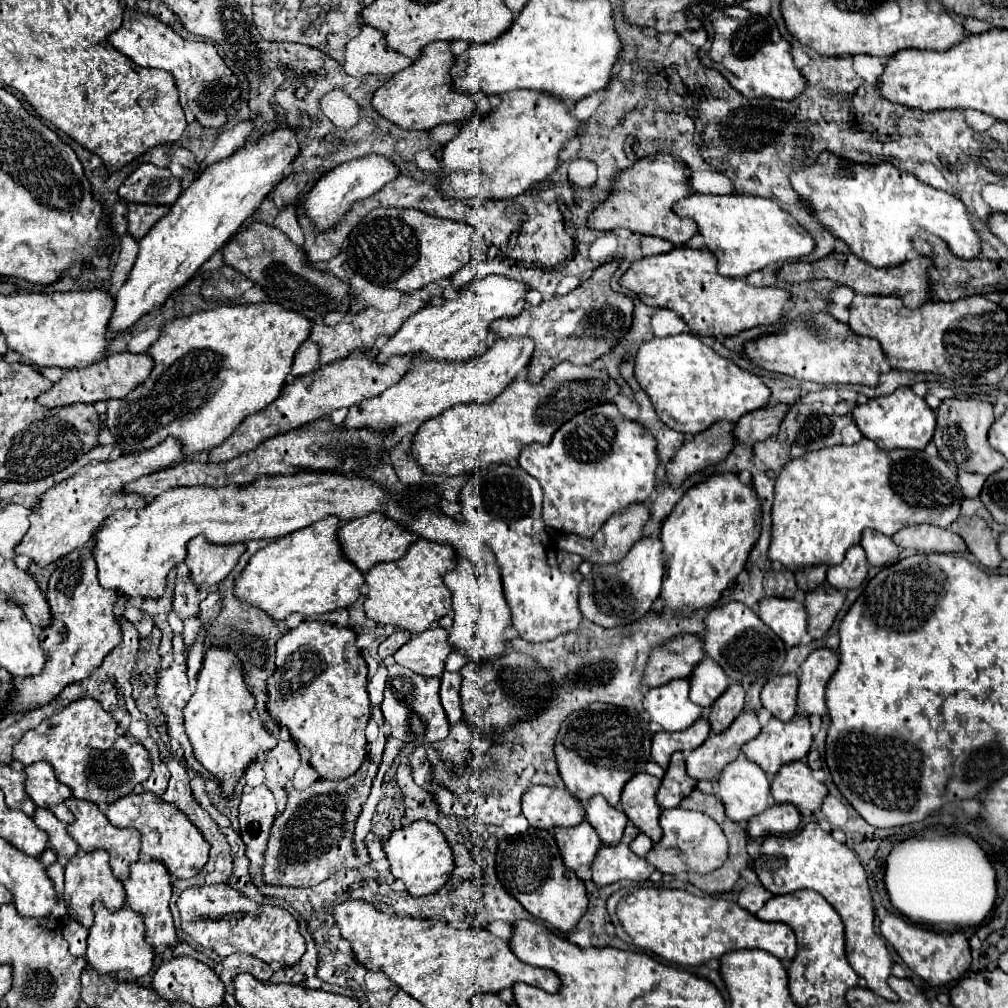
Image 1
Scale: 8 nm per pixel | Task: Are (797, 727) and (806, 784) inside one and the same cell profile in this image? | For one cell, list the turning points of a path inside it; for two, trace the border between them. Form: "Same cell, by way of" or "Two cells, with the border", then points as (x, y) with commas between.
Two cells, with the border (770, 778), (774, 777), (776, 775), (776, 772), (779, 772), (780, 768), (784, 767), (784, 764), (795, 763), (795, 761), (805, 759)

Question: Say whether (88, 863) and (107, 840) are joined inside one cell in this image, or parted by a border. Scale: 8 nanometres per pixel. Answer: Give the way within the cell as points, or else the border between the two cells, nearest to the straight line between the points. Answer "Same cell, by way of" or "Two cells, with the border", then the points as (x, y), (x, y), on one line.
Two cells, with the border (80, 852), (90, 853), (95, 852), (99, 849), (108, 852), (109, 863), (113, 875), (118, 880), (120, 880), (120, 882), (123, 883)

